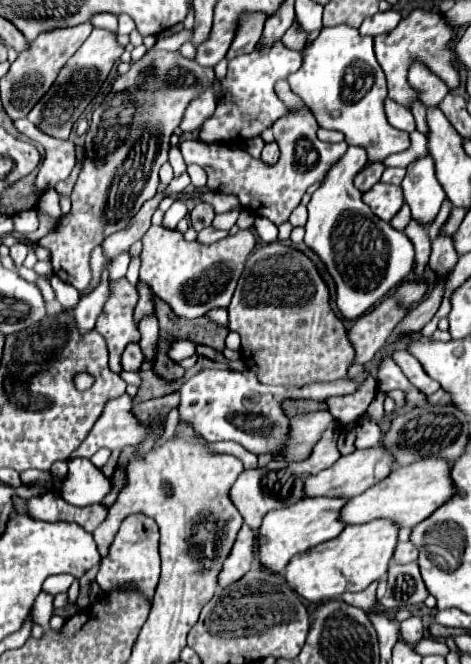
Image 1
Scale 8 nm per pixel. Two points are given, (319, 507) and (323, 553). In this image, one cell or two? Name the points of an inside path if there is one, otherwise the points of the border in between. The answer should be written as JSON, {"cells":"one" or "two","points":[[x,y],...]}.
{"cells":"two","points":[[280,576],[294,556],[307,552],[310,548],[339,536],[346,526]]}

